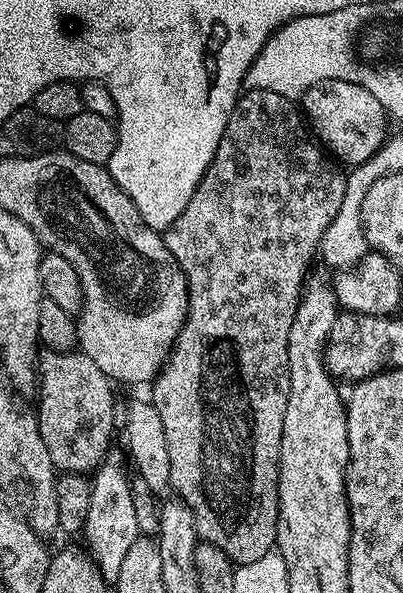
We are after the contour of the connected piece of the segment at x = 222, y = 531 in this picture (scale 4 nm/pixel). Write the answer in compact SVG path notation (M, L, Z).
M250 89L238 96L237 105L231 111L231 119L223 131L223 139L219 139L219 147L203 179L195 187L187 207L183 207L183 215L179 215L179 219L175 219L175 223L171 223L171 227L163 233L167 251L171 251L177 260L177 266L183 271L189 288L189 314L185 317L185 325L179 331L177 342L170 349L160 373L151 382L151 404L159 411L159 419L163 419L167 456L171 459L169 484L172 492L185 501L193 513L198 538L207 543L215 543L215 547L219 547L219 551L223 551L223 555L230 557L237 565L255 563L255 559L274 552L277 544L279 455L283 439L283 415L287 415L289 394L287 339L291 335L291 319L295 319L297 304L301 302L305 279L314 264L313 257L315 261L323 235L327 227L331 227L331 219L335 219L335 215L339 215L339 207L343 207L345 194L346 174L342 166L318 144L303 120L302 110L289 101L292 100L284 93L262 89Z

